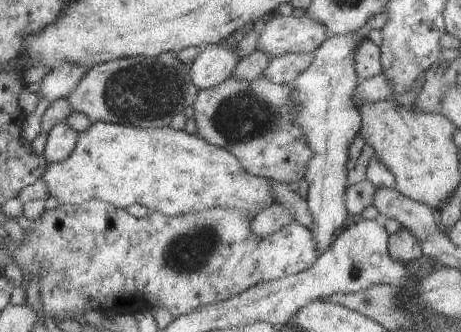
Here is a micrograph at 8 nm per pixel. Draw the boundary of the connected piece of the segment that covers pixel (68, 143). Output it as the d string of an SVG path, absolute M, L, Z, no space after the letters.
M66 121L56 123L49 131L44 156L49 164L59 163L72 154L78 134Z

